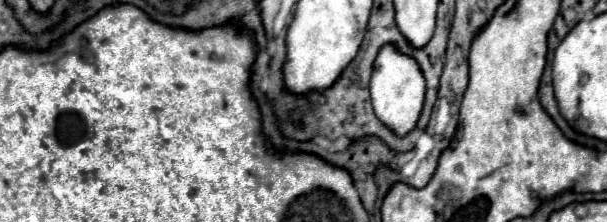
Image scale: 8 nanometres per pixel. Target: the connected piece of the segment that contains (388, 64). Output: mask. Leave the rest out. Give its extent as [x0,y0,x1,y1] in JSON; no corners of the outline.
[371,44,425,136]

